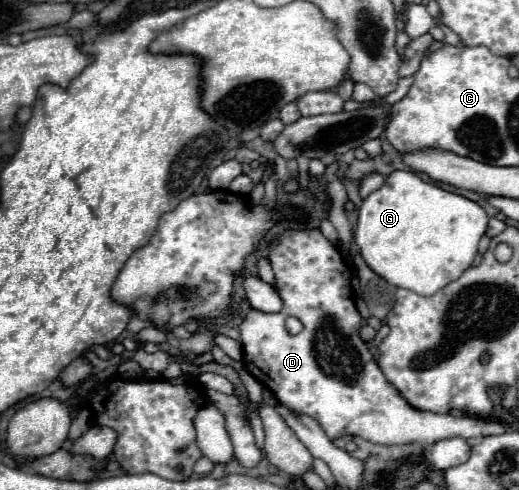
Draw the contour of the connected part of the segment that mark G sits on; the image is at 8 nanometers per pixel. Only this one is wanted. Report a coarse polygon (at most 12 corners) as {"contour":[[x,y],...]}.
{"contour":[[396,170],[354,242],[388,284],[436,294],[472,266],[488,214]]}

